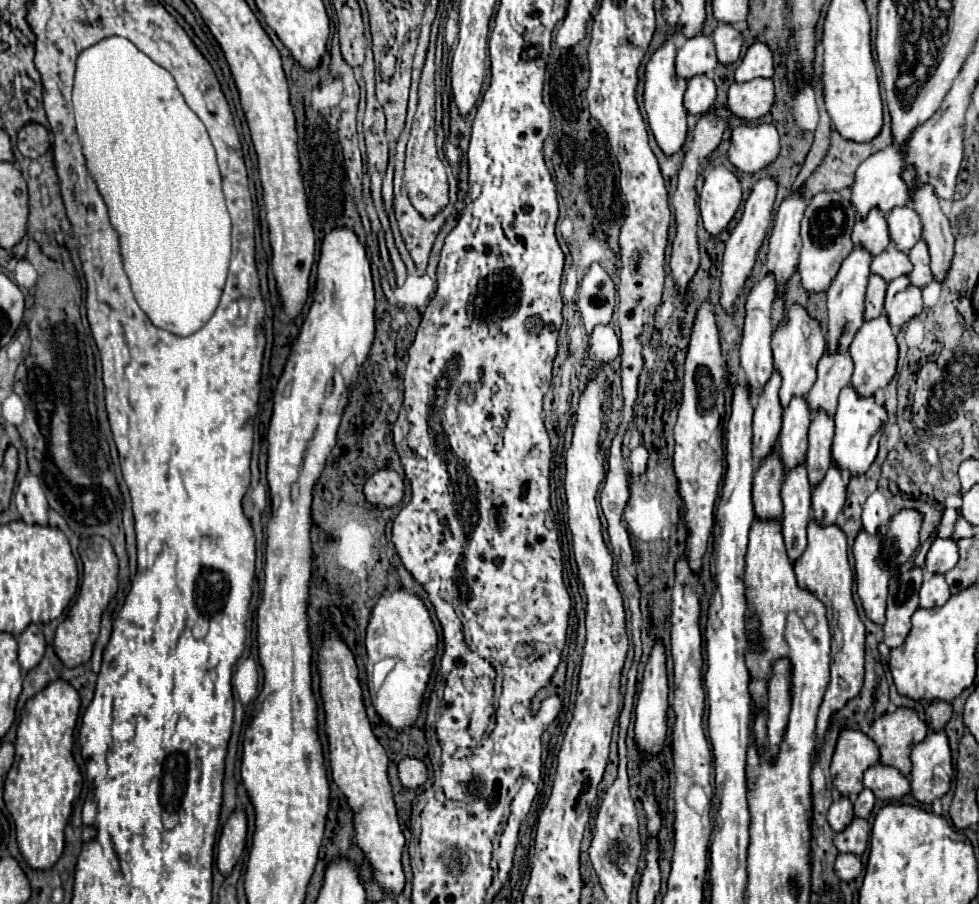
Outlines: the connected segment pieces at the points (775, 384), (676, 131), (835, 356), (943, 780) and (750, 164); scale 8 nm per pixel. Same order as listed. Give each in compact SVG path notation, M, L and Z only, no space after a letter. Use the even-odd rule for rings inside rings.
M773 372L763 390L757 394L755 400L755 414L753 414L753 456L763 460L775 446L775 440L781 432L781 414L783 408L779 404L779 372Z
M679 28L673 30L673 34L651 54L647 66L645 66L645 90L643 90L643 102L647 112L647 122L651 132L655 134L655 140L659 148L665 154L675 154L681 150L685 138L687 138L687 110L683 106L683 92L685 92L685 80L675 74L675 38L679 36Z
M823 352L819 366L817 366L817 382L813 384L811 392L807 394L809 408L813 410L827 410L833 414L837 408L837 396L841 388L851 382L853 374L853 360L849 352Z
M929 730L923 742L915 744L911 770L911 794L921 804L931 804L935 798L941 798L953 776L951 750L943 730Z
M739 124L731 132L729 160L741 170L755 174L779 154L779 134L773 124Z

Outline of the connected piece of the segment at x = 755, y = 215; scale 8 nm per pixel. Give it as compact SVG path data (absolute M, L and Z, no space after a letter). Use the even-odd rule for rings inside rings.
M767 176L755 182L749 198L745 200L745 208L743 208L743 216L737 222L737 226L733 228L727 244L725 244L725 254L723 254L723 276L721 276L721 304L727 312L733 310L733 302L737 300L745 280L749 278L757 252L765 240L767 228L771 228L771 214L773 214L773 202L775 202L775 194L777 194L777 182L775 178Z

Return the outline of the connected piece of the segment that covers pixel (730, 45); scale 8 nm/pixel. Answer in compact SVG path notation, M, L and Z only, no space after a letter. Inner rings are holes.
M719 24L713 30L713 40L717 46L717 58L721 64L731 64L739 58L743 36L733 24Z

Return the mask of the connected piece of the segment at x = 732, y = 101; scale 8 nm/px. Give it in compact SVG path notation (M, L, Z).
M755 78L743 84L733 82L729 88L729 108L741 120L757 120L769 112L773 96L771 78Z

